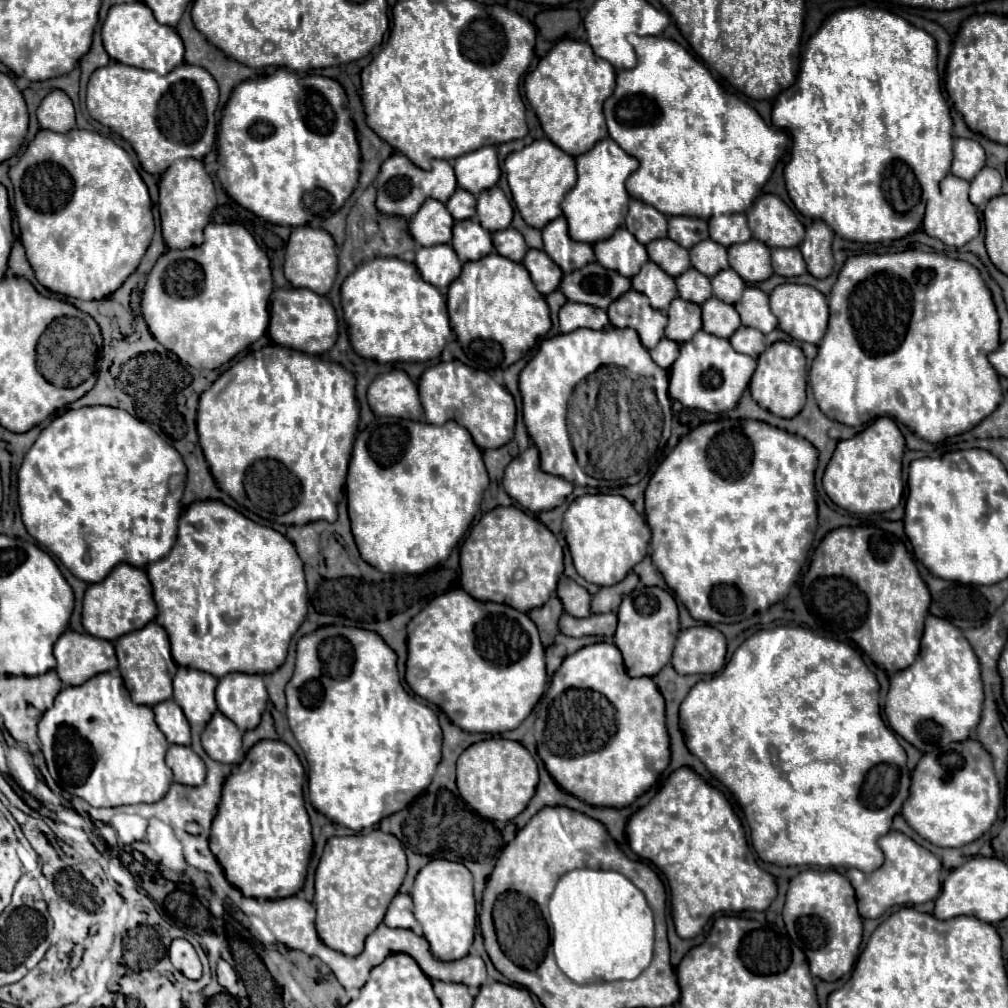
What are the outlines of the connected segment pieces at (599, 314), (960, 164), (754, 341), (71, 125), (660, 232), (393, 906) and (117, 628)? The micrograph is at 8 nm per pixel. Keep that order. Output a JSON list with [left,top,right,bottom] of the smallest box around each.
[[559,303,609,333],[951,139,985,181],[731,325,767,359],[37,89,75,133],[627,199,667,245],[383,893,417,929],[83,563,157,641]]

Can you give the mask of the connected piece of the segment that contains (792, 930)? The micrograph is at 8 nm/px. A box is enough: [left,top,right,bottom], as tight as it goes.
[783,869,863,981]

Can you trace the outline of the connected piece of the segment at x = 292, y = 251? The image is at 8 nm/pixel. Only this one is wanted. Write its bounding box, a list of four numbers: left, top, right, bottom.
[283,225,337,295]

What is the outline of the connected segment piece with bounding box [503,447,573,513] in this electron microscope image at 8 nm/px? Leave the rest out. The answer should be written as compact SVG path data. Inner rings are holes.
M529 447L525 453L517 455L509 463L509 467L505 469L503 487L515 501L519 501L525 509L529 509L533 513L541 513L541 511L559 507L565 501L565 497L573 491L573 483L569 483L557 475L549 475L549 473L541 471L541 459L539 459L537 447Z

